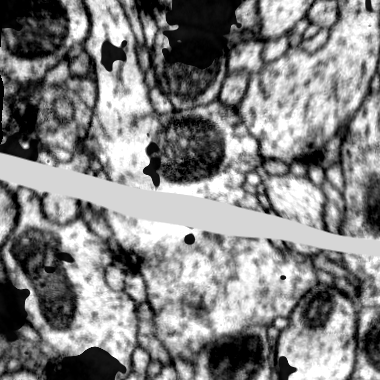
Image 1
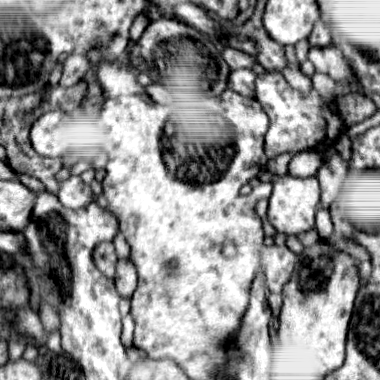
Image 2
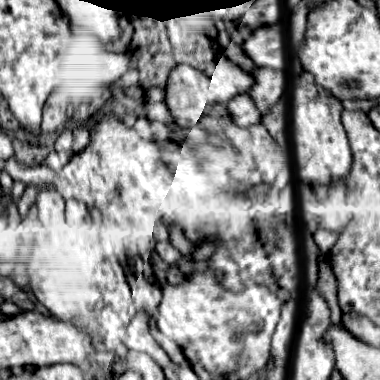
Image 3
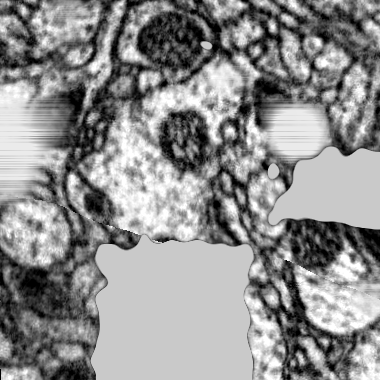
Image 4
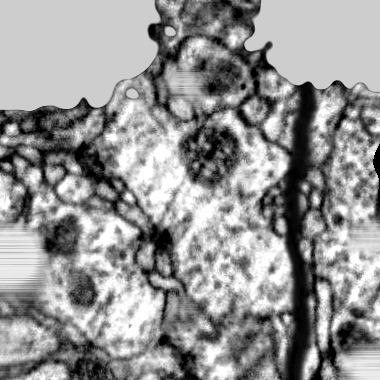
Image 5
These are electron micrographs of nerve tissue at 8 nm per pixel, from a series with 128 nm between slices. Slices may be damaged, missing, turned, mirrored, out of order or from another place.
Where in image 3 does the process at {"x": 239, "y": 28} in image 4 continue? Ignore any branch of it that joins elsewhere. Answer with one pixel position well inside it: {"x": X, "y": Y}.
{"x": 245, "y": 114}

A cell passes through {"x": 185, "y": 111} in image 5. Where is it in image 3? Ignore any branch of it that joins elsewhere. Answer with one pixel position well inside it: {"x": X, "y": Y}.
{"x": 154, "y": 132}

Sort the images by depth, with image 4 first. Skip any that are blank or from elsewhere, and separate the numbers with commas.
4, 2, 1, 5, 3

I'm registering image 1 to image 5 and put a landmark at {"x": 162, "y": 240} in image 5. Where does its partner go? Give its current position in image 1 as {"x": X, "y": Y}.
{"x": 139, "y": 263}

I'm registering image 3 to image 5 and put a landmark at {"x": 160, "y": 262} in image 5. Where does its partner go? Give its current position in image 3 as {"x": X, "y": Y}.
{"x": 157, "y": 250}

